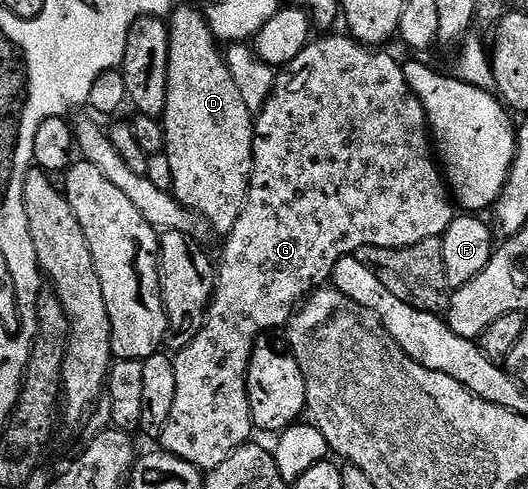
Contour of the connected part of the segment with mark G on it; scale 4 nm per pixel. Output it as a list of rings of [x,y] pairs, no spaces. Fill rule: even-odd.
[[[338,32],[330,33],[328,36],[321,36],[321,39],[310,41],[303,48],[303,52],[299,52],[299,56],[295,56],[295,60],[291,60],[284,66],[284,68],[276,75],[273,83],[273,91],[271,96],[266,100],[265,106],[256,115],[253,123],[253,171],[251,172],[251,180],[249,181],[249,195],[245,201],[245,207],[243,212],[239,216],[239,220],[235,224],[235,228],[224,239],[225,242],[225,255],[222,256],[221,262],[219,258],[219,269],[216,271],[217,284],[213,287],[213,300],[209,304],[209,312],[205,315],[205,323],[203,328],[199,332],[199,336],[195,336],[195,340],[191,340],[191,344],[187,344],[187,348],[176,351],[173,363],[175,364],[175,404],[171,408],[171,417],[167,420],[167,428],[163,428],[159,439],[160,449],[168,452],[168,454],[174,454],[179,456],[179,460],[187,460],[187,464],[195,464],[202,472],[208,472],[219,468],[219,464],[223,464],[223,460],[227,460],[227,456],[231,456],[239,449],[240,446],[246,445],[250,441],[249,438],[252,434],[255,434],[255,427],[253,425],[253,409],[249,403],[249,389],[247,388],[247,380],[249,379],[249,361],[253,355],[253,344],[258,338],[268,335],[270,332],[277,332],[280,328],[288,327],[295,311],[308,299],[309,295],[314,290],[324,287],[326,283],[333,277],[333,269],[335,264],[339,264],[341,258],[348,258],[356,255],[357,251],[363,249],[364,246],[378,246],[379,248],[399,248],[400,246],[414,246],[419,244],[423,240],[428,238],[440,238],[445,233],[445,229],[451,225],[455,217],[455,202],[451,197],[451,191],[447,185],[446,179],[443,177],[443,170],[436,161],[435,150],[431,145],[431,133],[430,122],[423,104],[418,100],[415,92],[407,84],[407,79],[404,76],[404,68],[400,61],[396,62],[389,54],[384,54],[384,49],[374,48],[372,46],[365,46],[362,42],[358,42],[356,38],[352,36],[346,36],[344,33],[337,34]]]

